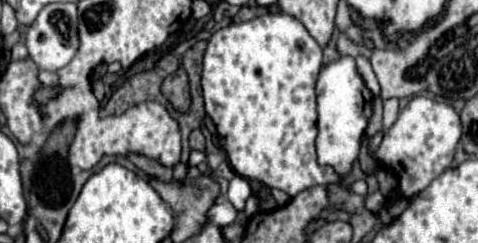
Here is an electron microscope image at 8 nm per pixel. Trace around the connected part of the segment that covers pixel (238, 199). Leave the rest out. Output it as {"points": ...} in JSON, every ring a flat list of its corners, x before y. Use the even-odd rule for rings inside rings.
{"points":[[234,175,234,179,230,181,230,187,228,187,228,201,238,209,238,211,244,211,244,203,246,199,250,197,250,185,244,177,240,175]]}

